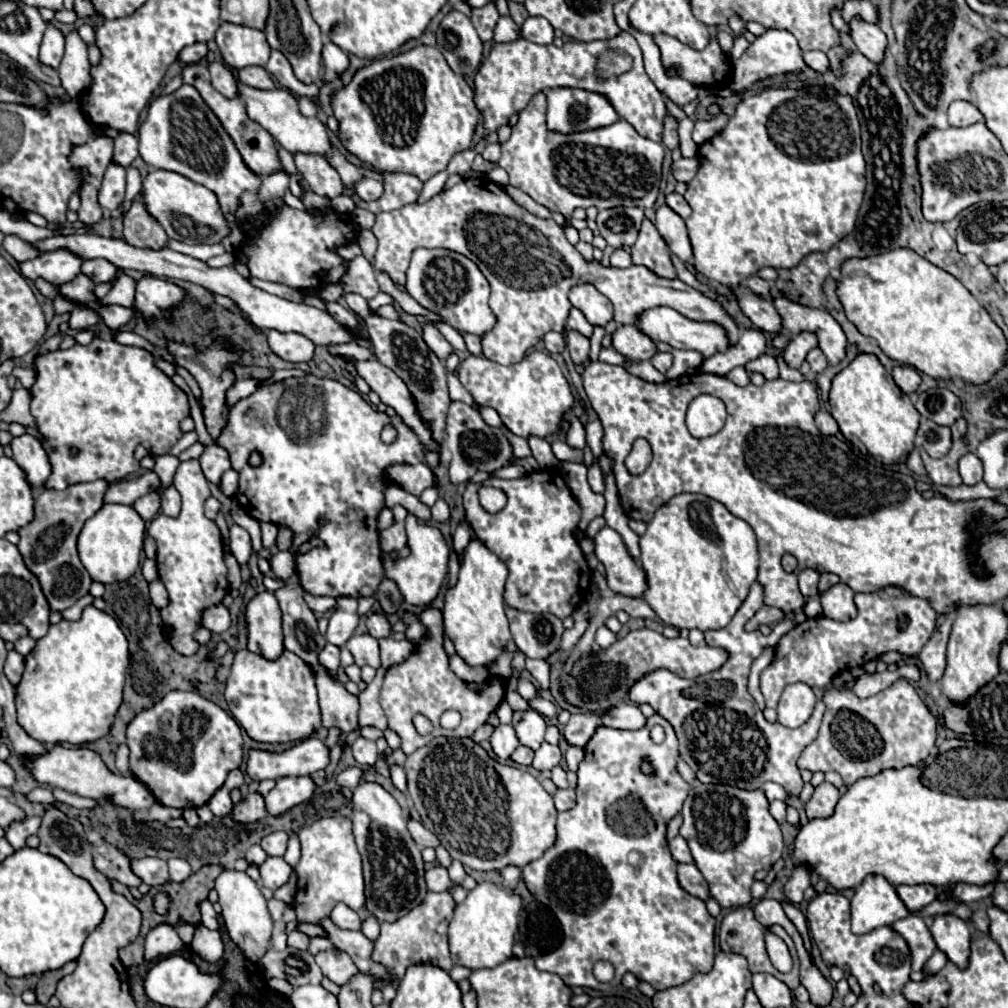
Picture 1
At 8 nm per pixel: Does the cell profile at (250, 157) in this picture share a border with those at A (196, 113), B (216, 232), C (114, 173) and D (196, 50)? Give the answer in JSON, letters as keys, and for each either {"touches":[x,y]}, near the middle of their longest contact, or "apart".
{"A":{"touches":[224,129]},"B":"apart","C":"apart","D":{"touches":[196,62]}}

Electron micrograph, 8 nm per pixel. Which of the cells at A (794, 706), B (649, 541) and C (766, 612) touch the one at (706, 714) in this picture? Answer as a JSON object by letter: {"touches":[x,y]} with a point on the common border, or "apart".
{"A":{"touches":[802,724]},"B":{"touches":[735,611]},"C":{"touches":[749,619]}}

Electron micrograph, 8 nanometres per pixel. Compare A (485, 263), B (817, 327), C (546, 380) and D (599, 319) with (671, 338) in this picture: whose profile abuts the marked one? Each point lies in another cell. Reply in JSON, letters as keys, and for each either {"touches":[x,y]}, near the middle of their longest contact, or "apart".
{"A":{"touches":[688,318]},"B":"apart","C":"apart","D":"apart"}

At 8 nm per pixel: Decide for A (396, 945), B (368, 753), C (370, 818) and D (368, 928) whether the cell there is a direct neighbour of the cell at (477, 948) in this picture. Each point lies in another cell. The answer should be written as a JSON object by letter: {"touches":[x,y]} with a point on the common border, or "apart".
{"A":{"touches":[447,935]},"B":"apart","C":"apart","D":"apart"}

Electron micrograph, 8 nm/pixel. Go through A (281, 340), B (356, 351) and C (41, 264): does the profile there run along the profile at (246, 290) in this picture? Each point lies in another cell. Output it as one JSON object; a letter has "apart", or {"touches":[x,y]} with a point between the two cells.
{"A":{"touches":[293,332]},"B":{"touches":[351,342]},"C":{"touches":[65,248]}}

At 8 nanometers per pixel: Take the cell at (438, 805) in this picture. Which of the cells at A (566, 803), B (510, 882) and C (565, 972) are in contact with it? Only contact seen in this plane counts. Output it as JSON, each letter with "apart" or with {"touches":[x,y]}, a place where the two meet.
{"A":{"touches":[554,804]},"B":{"touches":[509,865]},"C":{"touches":[548,848]}}

